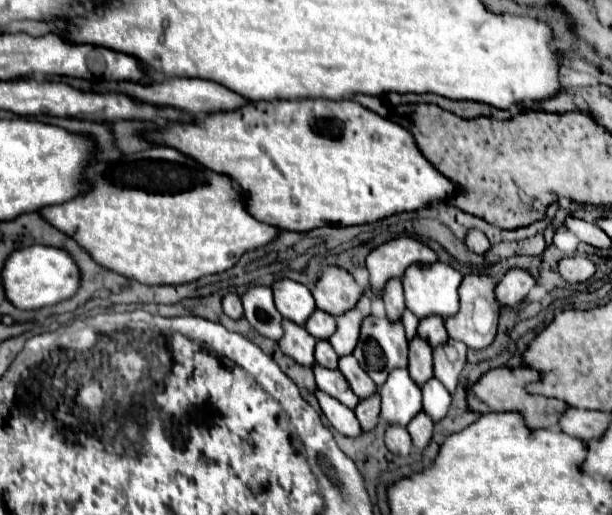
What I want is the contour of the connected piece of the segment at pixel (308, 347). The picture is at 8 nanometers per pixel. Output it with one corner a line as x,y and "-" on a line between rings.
283,321
283,339
279,341
281,349
287,351
289,357
293,357
297,363
301,365
313,365
315,363
315,345
317,345
317,339
311,337
305,327
301,325
295,325
293,321

